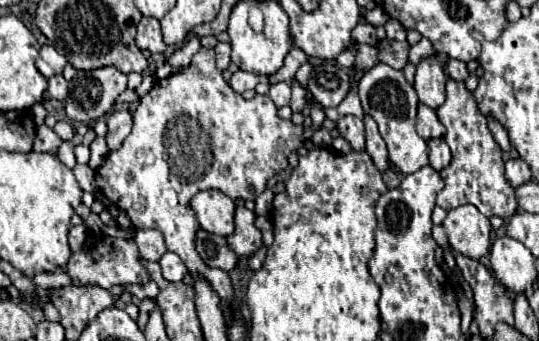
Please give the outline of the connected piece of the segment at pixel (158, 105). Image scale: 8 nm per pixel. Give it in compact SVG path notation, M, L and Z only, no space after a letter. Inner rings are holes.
M201 47L187 71L173 73L167 79L159 79L153 89L141 97L139 107L133 113L133 129L123 141L121 149L111 151L105 163L97 169L95 181L101 193L127 213L135 229L157 229L165 237L169 251L177 253L187 265L191 275L201 275L217 293L221 311L233 307L233 285L227 271L217 267L207 267L199 253L195 251L195 233L199 221L191 209L191 199L199 191L219 189L231 199L255 199L259 197L267 181L289 165L289 153L303 147L303 125L285 121L277 115L275 103L265 95L255 95L251 101L245 101L235 93L229 83L221 77L221 71L215 67L215 51Z

